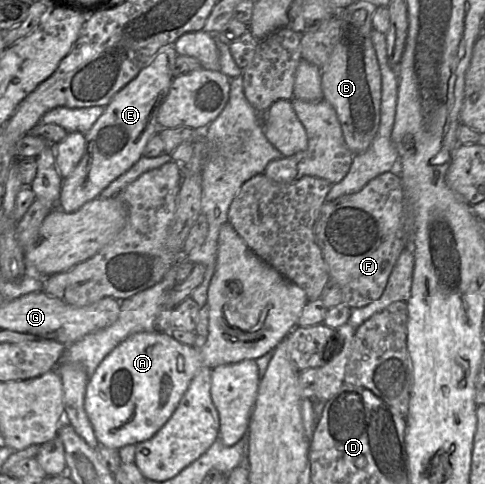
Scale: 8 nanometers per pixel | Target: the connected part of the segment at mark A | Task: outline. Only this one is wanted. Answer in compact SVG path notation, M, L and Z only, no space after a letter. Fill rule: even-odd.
M225 222L220 227L215 272L208 287L209 332L204 346L195 349L182 344L171 332L138 332L122 341L90 376L84 408L100 446L120 450L126 445L137 445L151 439L170 419L200 367L214 369L223 364L256 360L273 351L298 326L307 302L306 292L301 287L258 257L233 226Z

